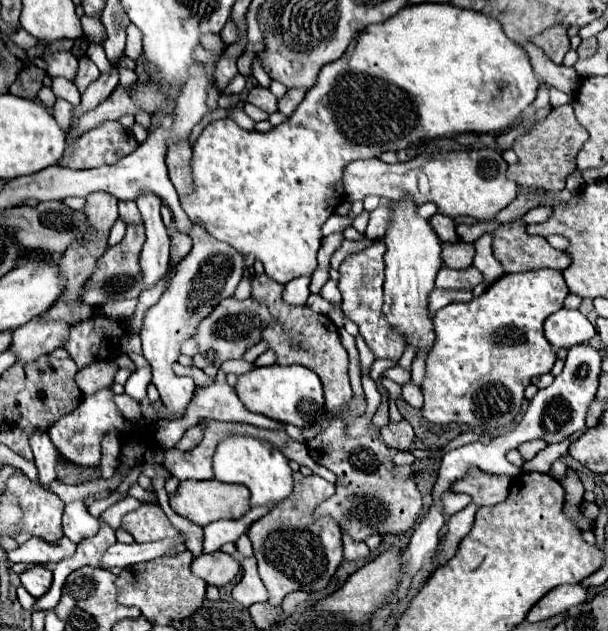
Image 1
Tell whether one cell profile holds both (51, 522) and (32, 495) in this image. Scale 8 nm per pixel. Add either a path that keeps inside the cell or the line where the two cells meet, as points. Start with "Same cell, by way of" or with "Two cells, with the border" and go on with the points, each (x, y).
Same cell, by way of (50, 522), (42, 504)

